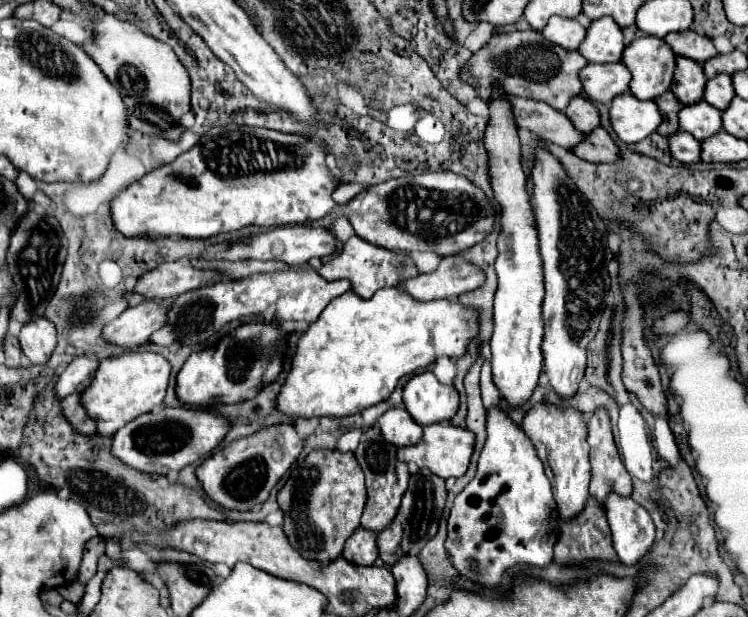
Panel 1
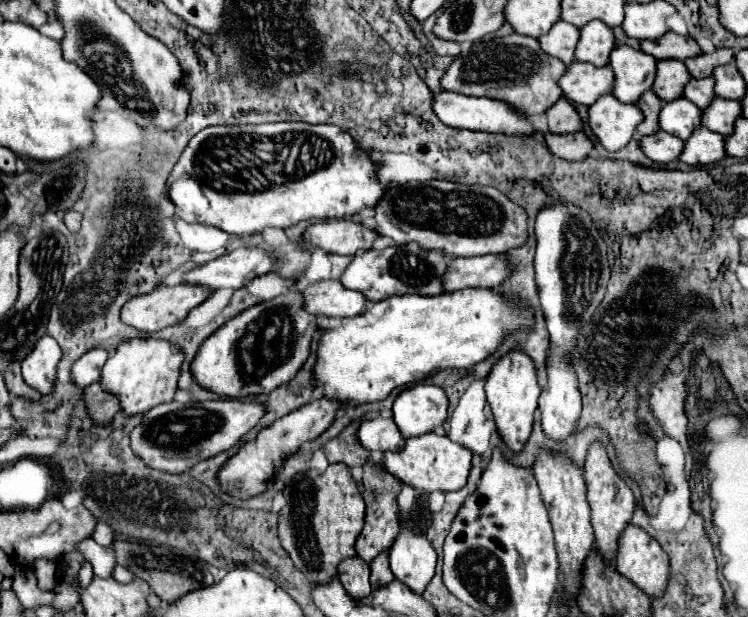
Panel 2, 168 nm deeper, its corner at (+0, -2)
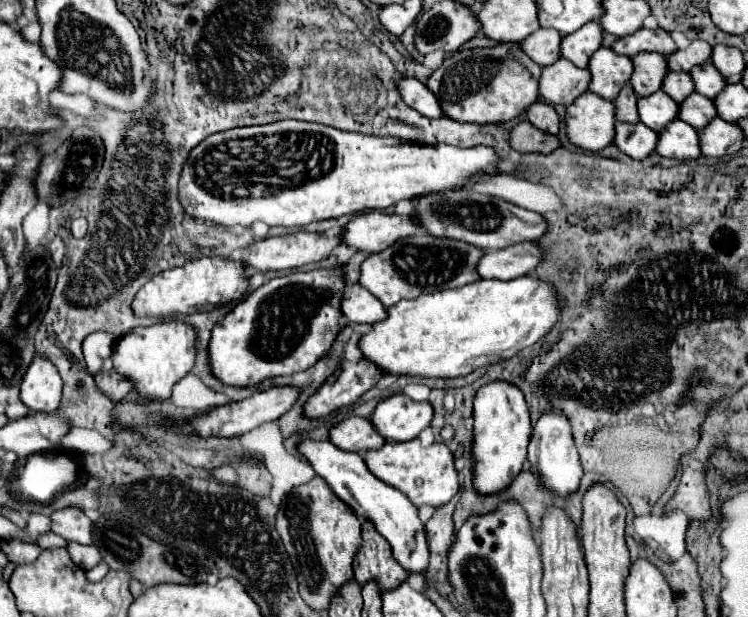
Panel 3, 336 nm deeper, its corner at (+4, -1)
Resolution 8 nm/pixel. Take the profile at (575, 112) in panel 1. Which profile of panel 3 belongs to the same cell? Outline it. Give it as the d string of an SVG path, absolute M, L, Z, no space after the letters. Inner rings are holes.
M536 101L534 107L528 107L528 109L526 109L526 117L528 117L528 121L530 121L536 129L540 129L540 131L544 131L544 133L550 133L550 135L556 135L556 133L558 133L560 119L558 119L556 111L554 111L548 103Z

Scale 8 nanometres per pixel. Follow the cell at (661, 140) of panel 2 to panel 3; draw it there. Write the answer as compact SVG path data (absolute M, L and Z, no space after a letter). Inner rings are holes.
M616 121L614 131L614 145L632 159L644 159L656 149L658 135L650 127L644 127L644 123Z

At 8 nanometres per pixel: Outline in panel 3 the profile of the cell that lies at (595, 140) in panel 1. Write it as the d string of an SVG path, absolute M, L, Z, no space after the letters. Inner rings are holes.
M522 121L510 131L510 147L520 153L550 153L556 147L560 147L560 141L556 135L542 133L532 123Z

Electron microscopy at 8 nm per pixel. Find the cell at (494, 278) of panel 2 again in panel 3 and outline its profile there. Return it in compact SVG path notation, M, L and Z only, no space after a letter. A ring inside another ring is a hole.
M524 241L484 255L478 263L478 273L482 279L516 279L534 271L540 261L540 247L534 241Z

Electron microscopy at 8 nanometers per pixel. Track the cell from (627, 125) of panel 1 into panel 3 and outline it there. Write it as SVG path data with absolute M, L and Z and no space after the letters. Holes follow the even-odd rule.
M586 91L572 105L566 107L566 135L568 141L580 149L600 151L614 139L616 107L612 101L596 97Z

